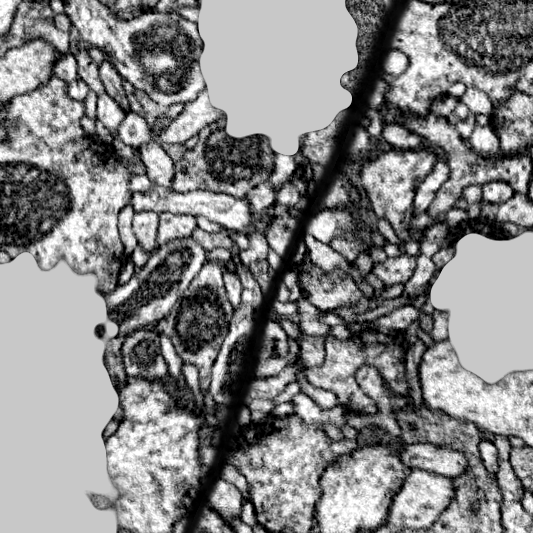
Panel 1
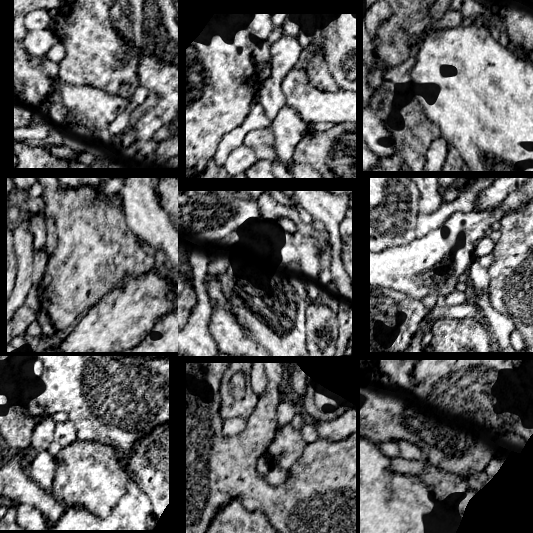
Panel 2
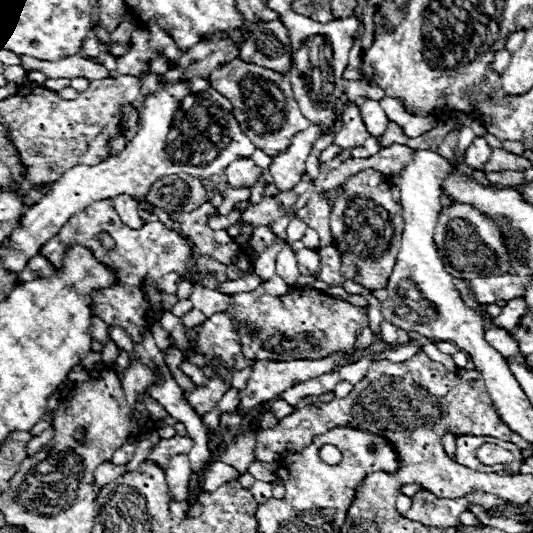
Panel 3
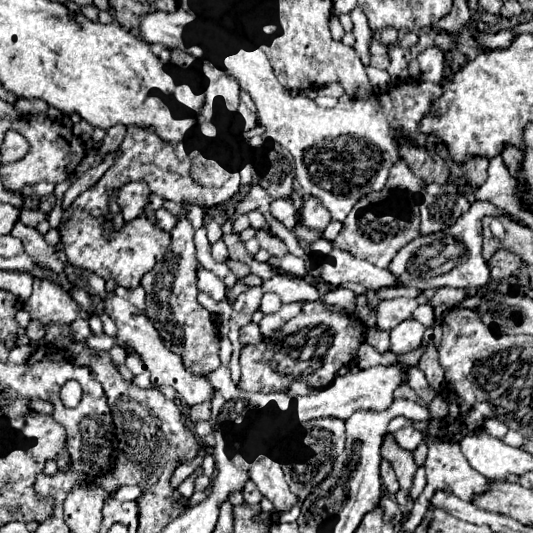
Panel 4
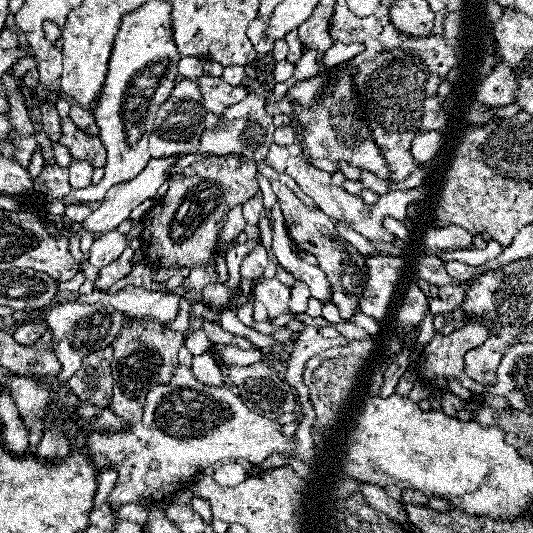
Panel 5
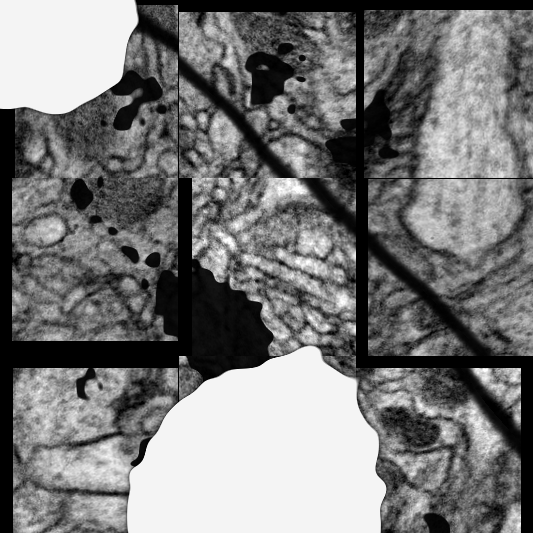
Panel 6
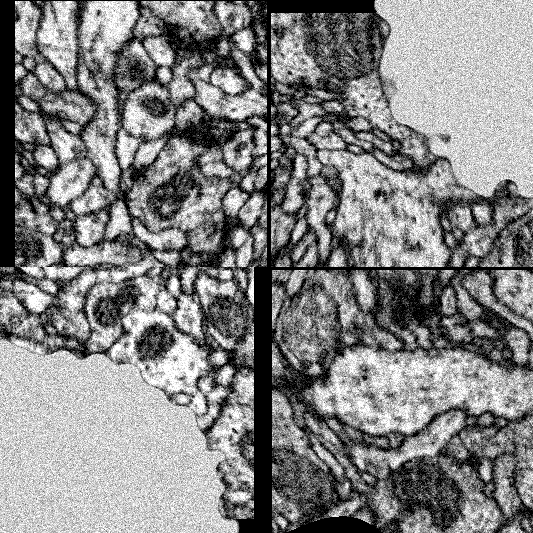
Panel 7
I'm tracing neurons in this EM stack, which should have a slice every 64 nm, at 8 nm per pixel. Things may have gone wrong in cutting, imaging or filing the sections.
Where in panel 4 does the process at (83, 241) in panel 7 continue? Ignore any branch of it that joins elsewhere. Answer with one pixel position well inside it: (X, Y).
(388, 312)

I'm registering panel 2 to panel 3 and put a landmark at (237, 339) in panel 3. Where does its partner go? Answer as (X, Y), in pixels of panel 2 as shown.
(115, 98)

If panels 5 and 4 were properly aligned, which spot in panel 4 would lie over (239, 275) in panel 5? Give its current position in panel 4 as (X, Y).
(266, 285)

